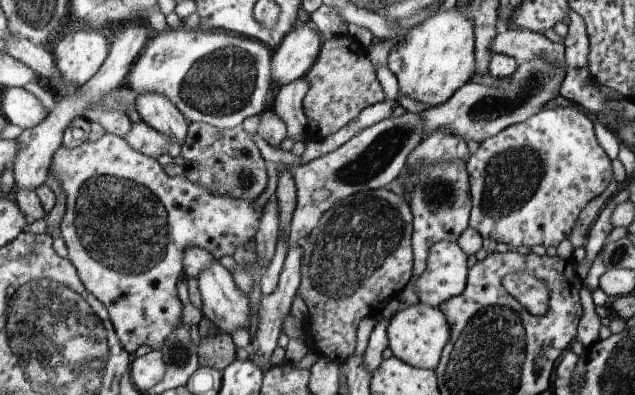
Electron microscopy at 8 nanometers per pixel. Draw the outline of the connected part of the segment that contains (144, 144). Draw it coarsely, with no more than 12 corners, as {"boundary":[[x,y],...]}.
{"boundary":[[143,120],[125,141],[146,157],[175,158],[181,145]]}

